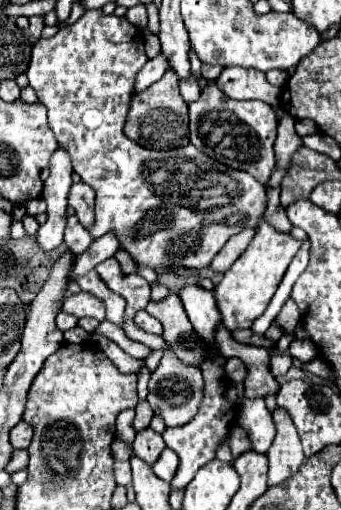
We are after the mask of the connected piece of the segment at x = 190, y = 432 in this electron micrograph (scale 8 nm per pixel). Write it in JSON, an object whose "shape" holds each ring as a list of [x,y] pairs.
{"shape":[[[214,357],[214,359],[208,359],[206,363],[202,363],[204,401],[202,401],[202,407],[200,407],[198,415],[192,421],[188,421],[186,425],[182,425],[182,427],[166,427],[164,433],[162,433],[166,447],[172,449],[180,457],[178,471],[176,471],[174,479],[170,481],[172,489],[186,489],[186,485],[194,479],[196,471],[216,457],[216,447],[222,441],[222,437],[226,435],[228,423],[232,423],[236,419],[238,409],[224,401],[224,391],[230,385],[226,381],[226,375],[224,375],[224,361],[226,361],[224,357]]]}

